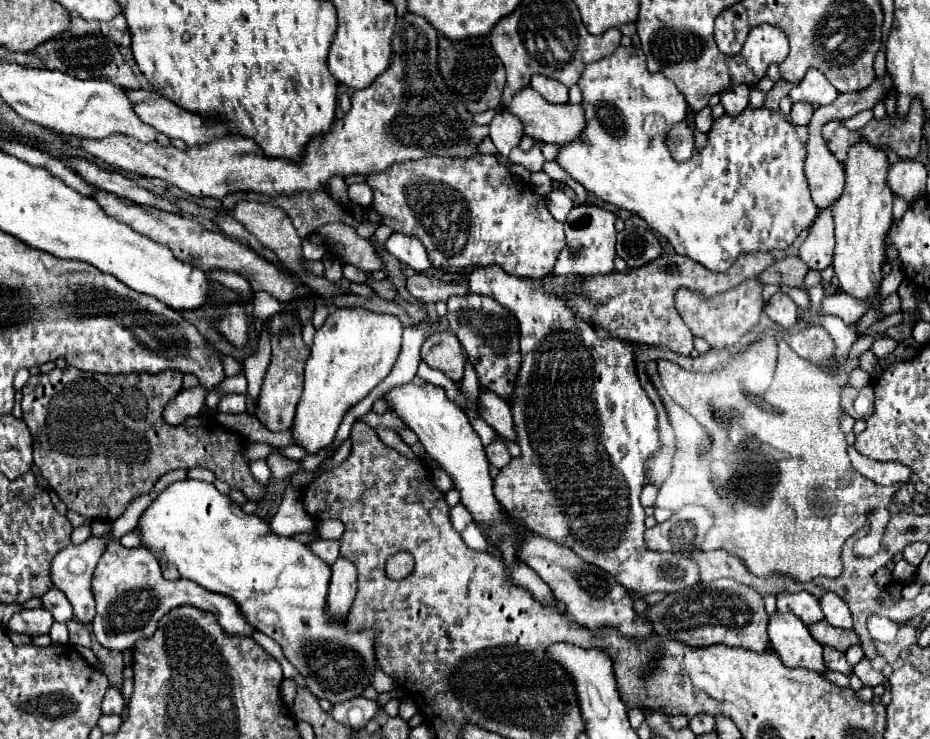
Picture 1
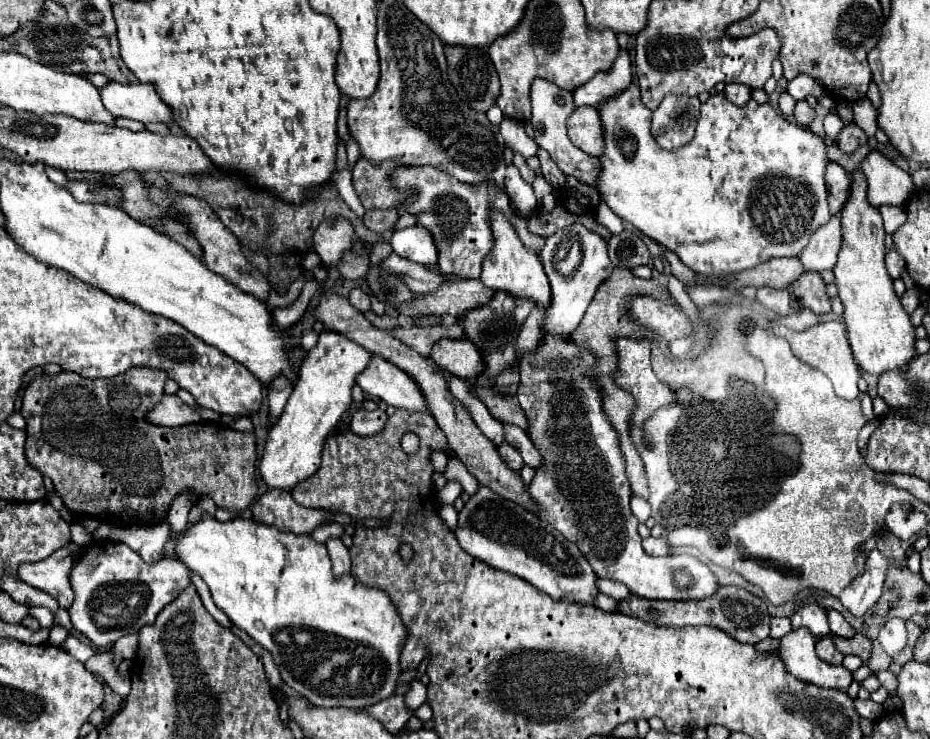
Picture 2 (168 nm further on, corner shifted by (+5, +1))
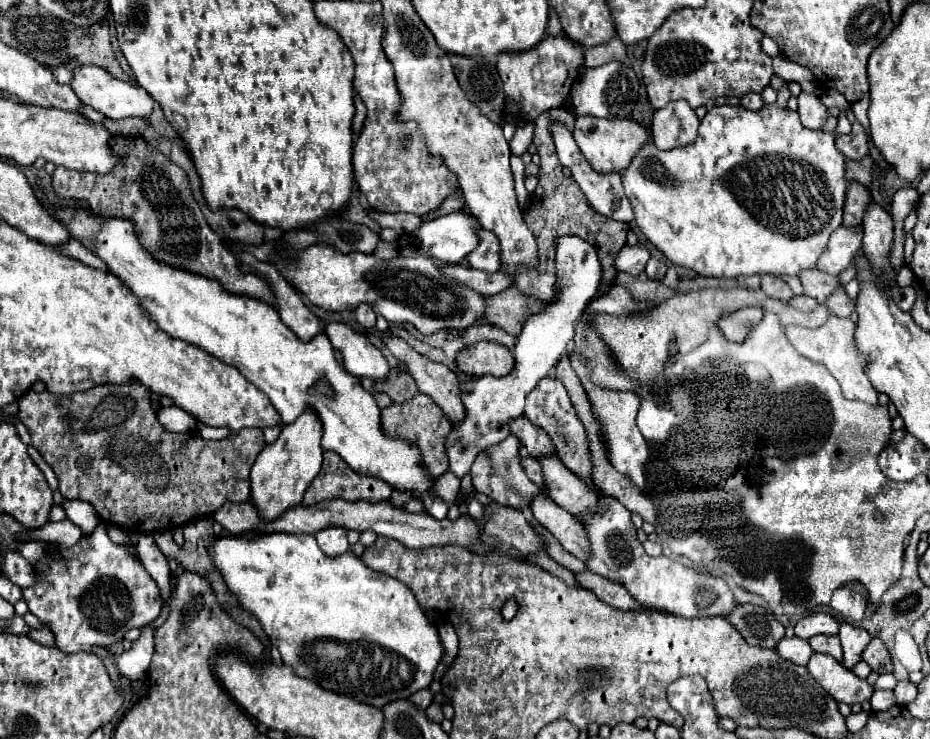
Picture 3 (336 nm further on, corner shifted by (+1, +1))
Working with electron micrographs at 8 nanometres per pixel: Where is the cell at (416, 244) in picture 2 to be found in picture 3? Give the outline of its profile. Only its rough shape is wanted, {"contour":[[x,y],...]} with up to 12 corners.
{"contour":[[466,211],[412,231],[420,253],[460,263],[478,243]]}

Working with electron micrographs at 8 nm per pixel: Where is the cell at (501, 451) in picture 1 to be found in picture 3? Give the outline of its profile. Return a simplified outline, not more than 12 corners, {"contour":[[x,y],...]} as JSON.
{"contour":[[524,457],[520,465],[524,467],[526,475],[536,485],[540,485],[542,493],[542,469],[538,459]]}

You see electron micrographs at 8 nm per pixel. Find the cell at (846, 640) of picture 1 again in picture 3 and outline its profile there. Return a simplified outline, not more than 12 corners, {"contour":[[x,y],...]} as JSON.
{"contour":[[878,637],[864,649],[862,661],[876,673],[892,673],[890,655]]}

